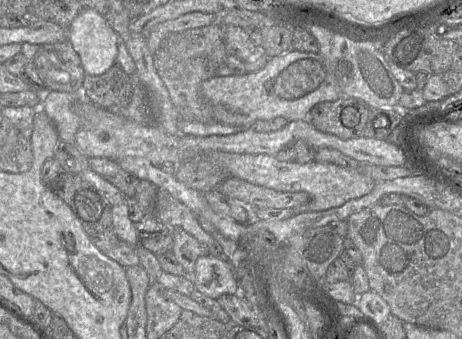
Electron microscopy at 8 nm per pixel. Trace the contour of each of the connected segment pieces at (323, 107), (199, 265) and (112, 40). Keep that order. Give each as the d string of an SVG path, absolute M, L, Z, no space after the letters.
M341 97L318 103L310 110L307 119L318 131L349 140L362 137L370 109L360 99Z
M210 254L197 259L193 283L197 291L212 299L239 291L239 282L232 264Z
M95 9L80 11L67 29L67 40L81 58L86 75L101 75L116 63L120 37Z

